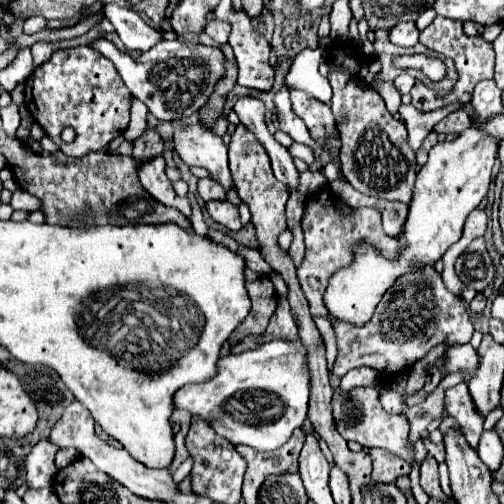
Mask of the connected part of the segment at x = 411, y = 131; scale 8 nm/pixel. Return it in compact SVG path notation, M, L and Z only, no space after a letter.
M402 104L400 106L400 116L402 116L404 126L408 130L408 146L414 152L418 152L418 148L422 146L422 140L428 136L428 132L448 112L450 112L450 108L440 108L440 110L432 110L432 112L418 112L412 104L408 104L408 106Z

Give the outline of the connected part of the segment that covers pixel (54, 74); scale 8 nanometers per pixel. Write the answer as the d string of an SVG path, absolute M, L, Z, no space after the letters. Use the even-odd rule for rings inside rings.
M88 46L56 50L48 62L28 76L24 98L28 112L66 156L84 156L104 150L114 138L124 134L130 122L128 88L124 88L114 64ZM64 126L76 130L76 140L72 144L64 144L60 138Z

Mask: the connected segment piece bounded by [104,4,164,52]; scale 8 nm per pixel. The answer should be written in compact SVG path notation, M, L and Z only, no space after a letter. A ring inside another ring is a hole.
M116 4L104 6L106 18L114 24L114 30L118 38L124 42L128 50L140 50L146 52L160 40L164 40L162 32L156 32L152 26L148 26L136 12L128 8L120 8Z

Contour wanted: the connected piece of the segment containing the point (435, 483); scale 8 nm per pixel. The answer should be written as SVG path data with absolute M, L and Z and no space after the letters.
M426 456L426 460L420 466L420 486L424 488L424 492L434 498L434 500L448 500L446 494L440 488L440 480L438 480L438 462L434 460L434 456Z

